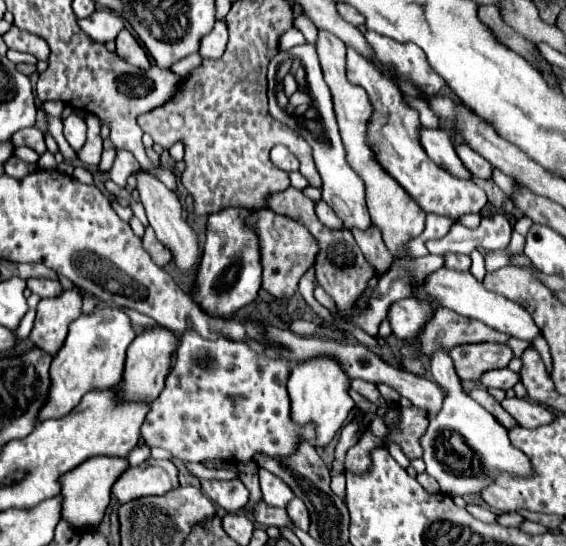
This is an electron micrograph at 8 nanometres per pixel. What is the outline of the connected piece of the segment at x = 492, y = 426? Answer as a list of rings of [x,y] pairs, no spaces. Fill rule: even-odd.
[[[437,349],[433,351],[431,355],[431,373],[433,373],[433,379],[435,383],[439,383],[445,391],[447,391],[447,397],[445,397],[445,403],[443,403],[443,409],[439,411],[439,415],[429,423],[429,429],[427,433],[423,435],[421,439],[421,445],[425,449],[425,455],[423,455],[423,461],[427,465],[427,473],[439,483],[441,487],[441,493],[445,495],[467,495],[467,493],[479,493],[485,485],[489,485],[493,481],[493,477],[501,471],[507,471],[507,473],[513,473],[513,475],[533,475],[533,469],[531,469],[531,463],[527,461],[525,453],[521,453],[519,449],[515,449],[509,441],[509,435],[505,431],[505,427],[501,427],[497,423],[497,419],[487,413],[481,405],[477,405],[477,401],[473,401],[471,397],[467,397],[467,393],[461,389],[461,381],[453,369],[453,361],[449,357],[447,351],[443,349]],[[443,431],[455,431],[463,437],[463,441],[469,445],[469,449],[473,453],[477,453],[481,457],[481,473],[479,475],[471,475],[471,477],[447,477],[447,469],[443,465],[431,465],[431,449],[429,449],[429,441],[435,439],[439,433]]]

